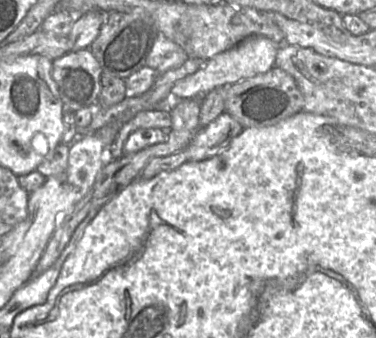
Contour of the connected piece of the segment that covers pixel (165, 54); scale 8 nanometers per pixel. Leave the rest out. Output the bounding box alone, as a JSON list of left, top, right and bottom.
[145,32,188,76]

